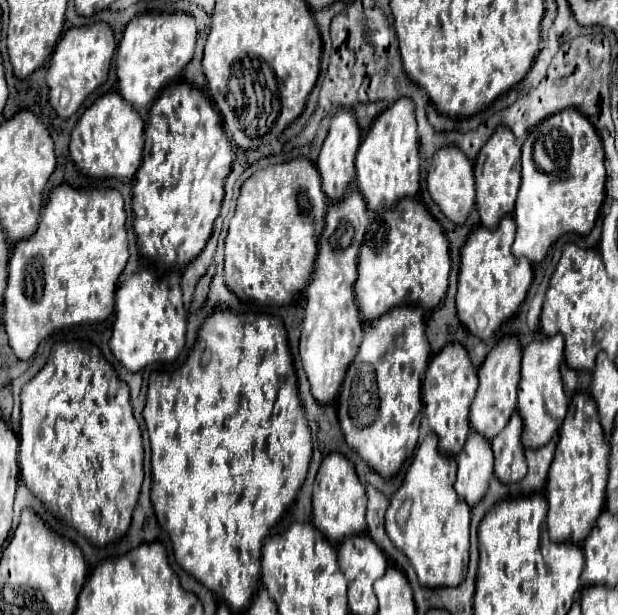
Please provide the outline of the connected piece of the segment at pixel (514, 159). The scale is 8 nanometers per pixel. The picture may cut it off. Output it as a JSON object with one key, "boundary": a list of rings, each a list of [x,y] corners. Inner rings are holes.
{"boundary":[[[498,126],[494,130],[494,134],[482,146],[474,162],[474,176],[476,176],[476,206],[480,212],[480,220],[486,228],[494,228],[502,216],[512,214],[516,194],[520,188],[520,150],[510,128]]]}

